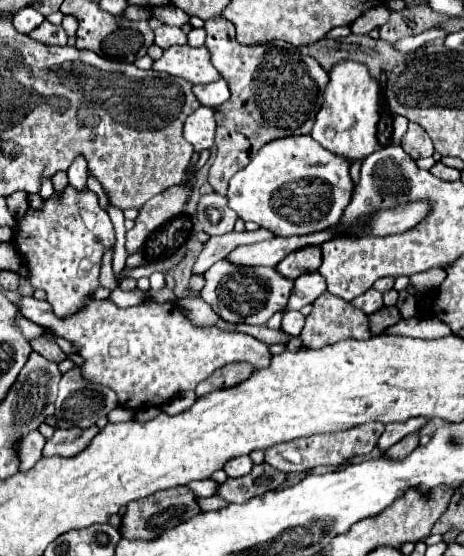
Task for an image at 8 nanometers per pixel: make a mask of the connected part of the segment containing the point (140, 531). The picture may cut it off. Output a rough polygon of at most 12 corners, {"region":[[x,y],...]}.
{"region":[[189,487],[129,503],[123,539],[157,539],[203,513]]}

